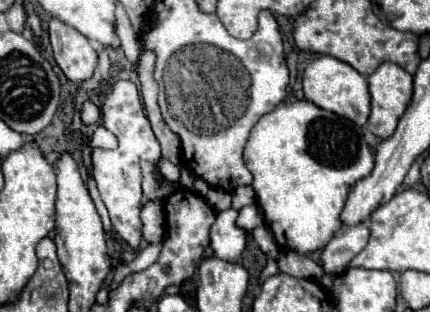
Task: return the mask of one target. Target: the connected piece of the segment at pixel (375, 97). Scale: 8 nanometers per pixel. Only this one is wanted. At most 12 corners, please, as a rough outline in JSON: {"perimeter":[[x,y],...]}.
{"perimeter":[[393,62],[369,76],[369,130],[389,138],[413,96]]}

